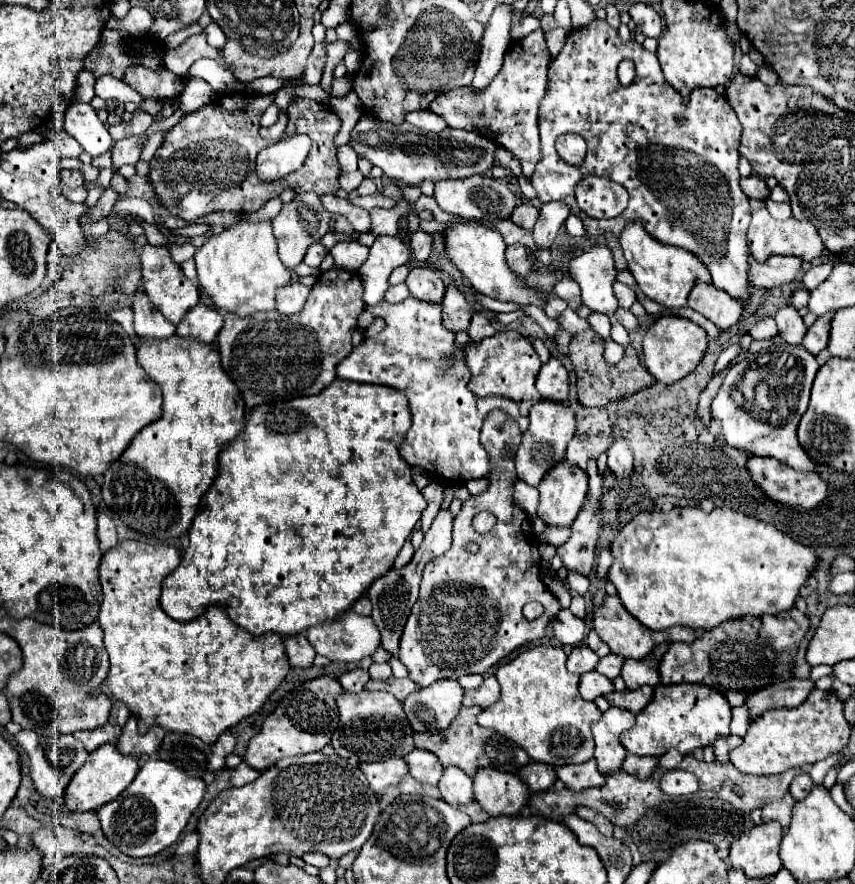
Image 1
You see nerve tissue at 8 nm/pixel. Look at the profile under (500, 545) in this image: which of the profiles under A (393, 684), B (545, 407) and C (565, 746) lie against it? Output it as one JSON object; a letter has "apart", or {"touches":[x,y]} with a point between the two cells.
{"A":{"touches":[414,681]},"B":{"touches":[514,467]},"C":{"touches":[531,644]}}

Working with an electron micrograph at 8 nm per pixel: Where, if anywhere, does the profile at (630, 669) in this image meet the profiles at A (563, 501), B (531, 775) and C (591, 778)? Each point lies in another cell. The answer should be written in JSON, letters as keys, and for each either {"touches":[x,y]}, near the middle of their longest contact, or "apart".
{"A":"apart","B":"apart","C":"apart"}

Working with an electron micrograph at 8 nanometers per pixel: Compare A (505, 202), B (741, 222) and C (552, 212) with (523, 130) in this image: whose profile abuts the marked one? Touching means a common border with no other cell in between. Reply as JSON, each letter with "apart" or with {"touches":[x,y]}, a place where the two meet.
{"A":"apart","B":{"touches":[537,120]},"C":"apart"}

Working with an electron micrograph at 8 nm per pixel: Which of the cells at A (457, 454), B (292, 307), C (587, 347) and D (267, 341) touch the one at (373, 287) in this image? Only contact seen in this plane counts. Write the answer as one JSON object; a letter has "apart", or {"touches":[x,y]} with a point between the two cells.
{"A":{"touches":[375,304]},"B":"apart","C":"apart","D":{"touches":[363,287]}}

